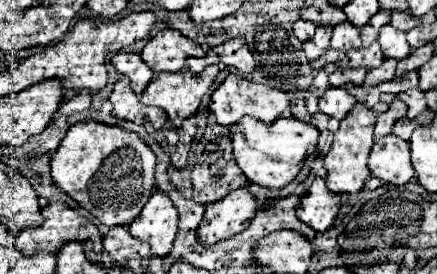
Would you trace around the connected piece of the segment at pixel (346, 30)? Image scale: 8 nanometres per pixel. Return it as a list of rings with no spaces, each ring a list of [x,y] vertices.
[[[349,22],[337,24],[333,28],[331,36],[331,48],[335,50],[351,50],[351,48],[361,48],[361,38],[359,38],[359,28],[353,28]]]

